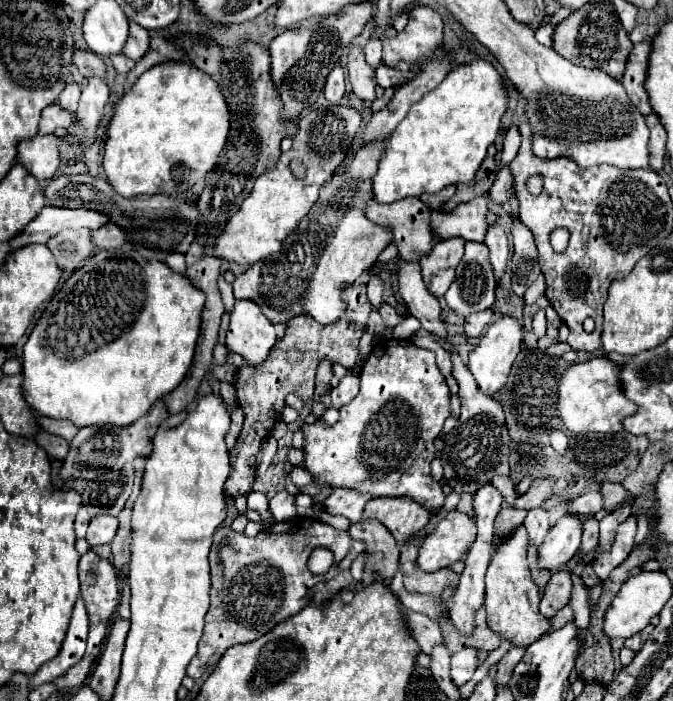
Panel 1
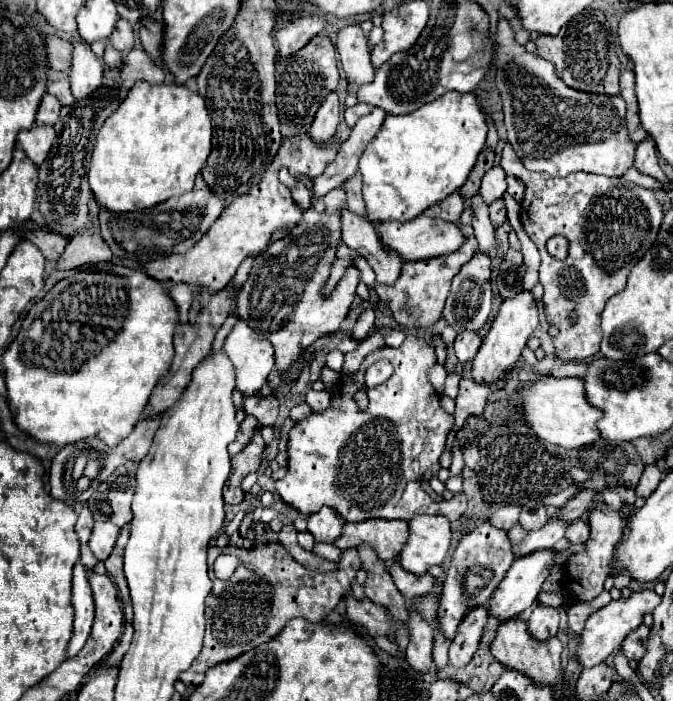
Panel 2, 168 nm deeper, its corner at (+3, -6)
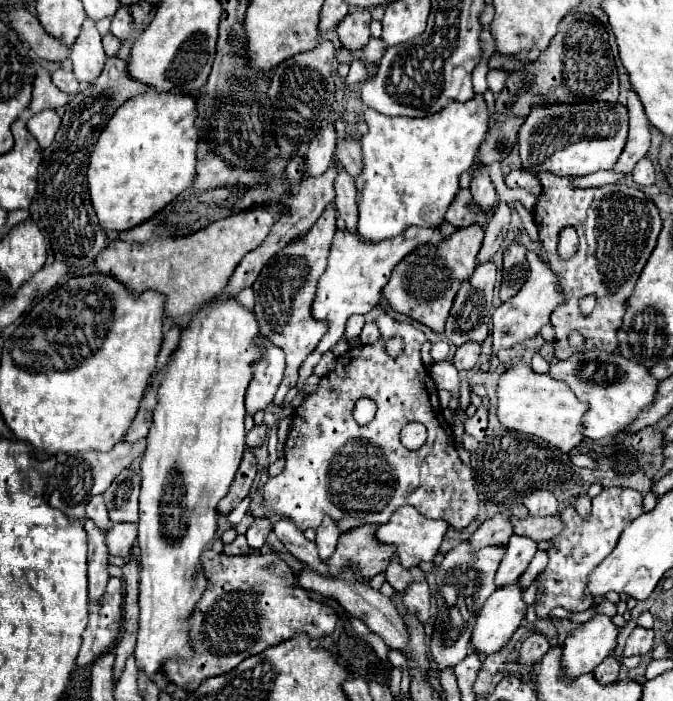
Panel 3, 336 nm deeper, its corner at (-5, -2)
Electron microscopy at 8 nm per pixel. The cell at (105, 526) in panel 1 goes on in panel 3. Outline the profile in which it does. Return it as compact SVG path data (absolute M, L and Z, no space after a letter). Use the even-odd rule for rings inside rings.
M114 522L106 532L106 548L112 556L128 556L136 540L136 526L126 522Z

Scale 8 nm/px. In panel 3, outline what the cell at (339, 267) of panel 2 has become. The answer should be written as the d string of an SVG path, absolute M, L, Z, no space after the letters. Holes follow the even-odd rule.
M408 226L402 234L394 236L394 238L386 238L382 242L360 242L356 236L348 234L348 232L336 232L332 248L330 248L330 256L328 256L328 268L322 274L322 278L318 280L318 292L314 298L314 306L312 306L312 314L318 320L326 320L330 324L326 336L320 340L312 354L303 362L299 370L298 384L291 388L283 402L284 409L278 415L274 427L271 429L268 438L268 458L270 464L278 459L277 454L277 431L280 421L294 412L291 406L292 400L297 396L307 379L313 375L315 366L319 363L319 359L325 352L332 350L332 346L336 346L336 342L342 338L344 334L344 326L346 320L352 314L366 314L370 312L378 300L380 300L380 290L384 288L384 284L390 280L390 274L394 270L394 266L404 260L410 252L414 252L416 248L424 246L424 244L442 244L446 238L442 236L440 228L424 228L424 226Z

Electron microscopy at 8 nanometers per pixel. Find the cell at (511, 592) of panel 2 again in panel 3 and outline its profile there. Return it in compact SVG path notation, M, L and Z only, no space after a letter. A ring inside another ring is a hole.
M514 582L498 588L484 602L472 632L472 646L476 652L492 654L512 638L528 608L522 596L524 588L520 586L520 582Z

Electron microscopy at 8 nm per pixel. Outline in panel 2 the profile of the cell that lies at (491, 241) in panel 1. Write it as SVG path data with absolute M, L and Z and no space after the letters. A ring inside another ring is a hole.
M480 192L474 198L468 198L468 206L474 212L474 220L472 220L472 228L474 228L474 236L478 240L478 248L482 252L490 252L492 248L496 248L496 240L494 240L494 228L492 222L488 218L488 206L482 200Z

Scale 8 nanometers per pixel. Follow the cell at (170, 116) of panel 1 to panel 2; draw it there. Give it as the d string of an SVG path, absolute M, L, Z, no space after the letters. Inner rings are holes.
M138 82L98 132L88 168L90 190L100 208L114 212L146 210L194 188L194 178L210 154L210 142L212 122L200 94L178 84L150 86L148 82Z

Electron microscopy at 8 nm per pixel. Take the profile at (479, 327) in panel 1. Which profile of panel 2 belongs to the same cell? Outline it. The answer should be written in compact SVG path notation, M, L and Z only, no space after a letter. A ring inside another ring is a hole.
M462 332L456 336L454 340L454 352L456 352L456 358L460 364L466 364L466 362L472 362L478 348L482 344L482 338L476 334L476 332Z

